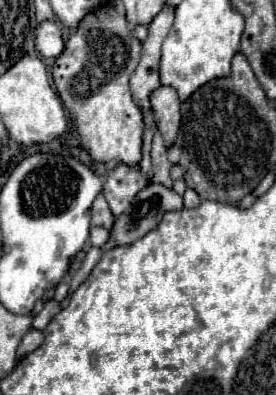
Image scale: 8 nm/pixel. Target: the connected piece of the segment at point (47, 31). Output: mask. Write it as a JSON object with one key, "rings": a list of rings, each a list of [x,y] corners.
{"rings":[[[42,21],[36,27],[34,47],[46,59],[56,59],[62,53],[64,41],[62,41],[62,33],[60,33],[60,29],[58,29],[58,25],[54,21]]]}

